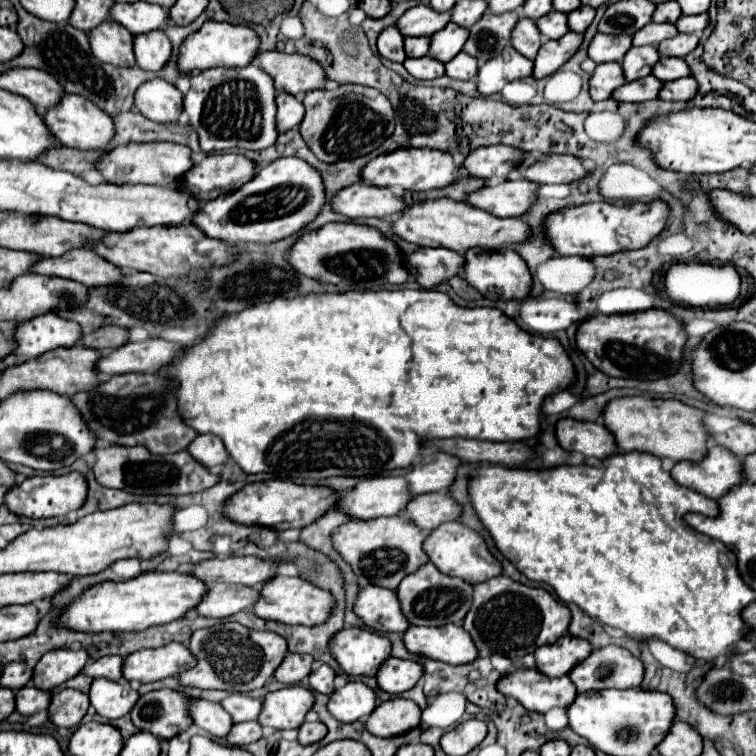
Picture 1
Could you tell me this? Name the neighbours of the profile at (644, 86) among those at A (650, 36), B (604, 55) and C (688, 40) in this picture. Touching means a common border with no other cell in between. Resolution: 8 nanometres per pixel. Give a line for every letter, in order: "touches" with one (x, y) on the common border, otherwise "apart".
A: apart
B: apart
C: apart

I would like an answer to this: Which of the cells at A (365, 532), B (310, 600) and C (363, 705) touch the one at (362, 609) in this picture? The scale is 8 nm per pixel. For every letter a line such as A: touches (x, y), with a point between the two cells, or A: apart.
A: touches (379, 585)
B: apart
C: apart

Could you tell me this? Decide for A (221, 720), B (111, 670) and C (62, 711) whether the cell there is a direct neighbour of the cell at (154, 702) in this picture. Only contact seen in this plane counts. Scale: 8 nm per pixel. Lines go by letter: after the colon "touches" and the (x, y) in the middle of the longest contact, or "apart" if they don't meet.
A: touches (189, 712)
B: apart
C: apart

